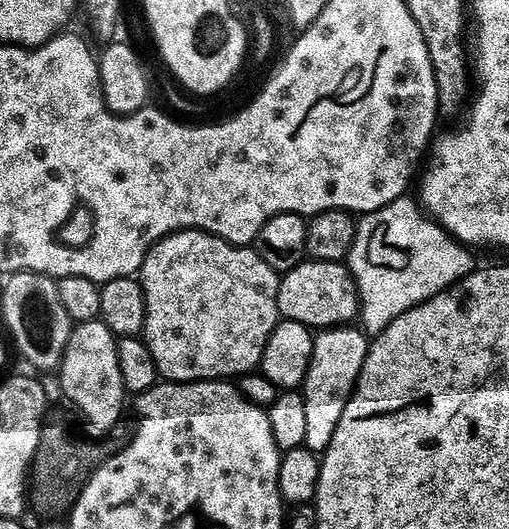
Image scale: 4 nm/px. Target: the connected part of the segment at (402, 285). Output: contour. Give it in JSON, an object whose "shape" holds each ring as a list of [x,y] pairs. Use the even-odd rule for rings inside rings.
{"shape":[[[416,198],[396,199],[383,209],[368,212],[357,224],[357,240],[347,260],[353,280],[357,283],[357,294],[361,301],[359,323],[366,327],[364,330],[370,336],[380,335],[404,311],[410,311],[412,307],[426,303],[431,297],[454,287],[460,279],[473,274],[473,255],[474,252],[470,248],[464,243],[458,243],[436,219],[426,214]]]}

